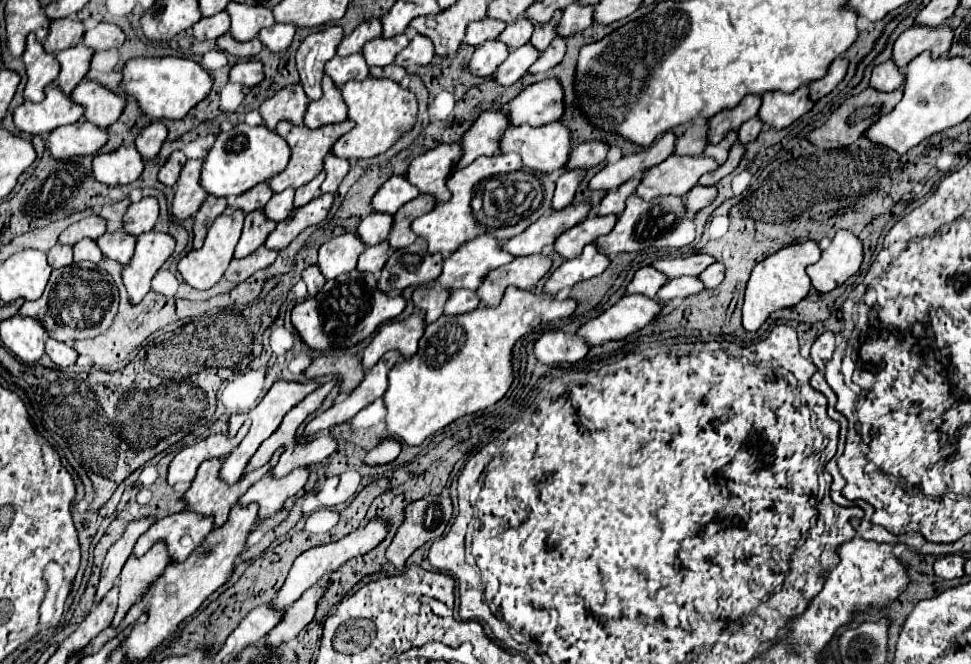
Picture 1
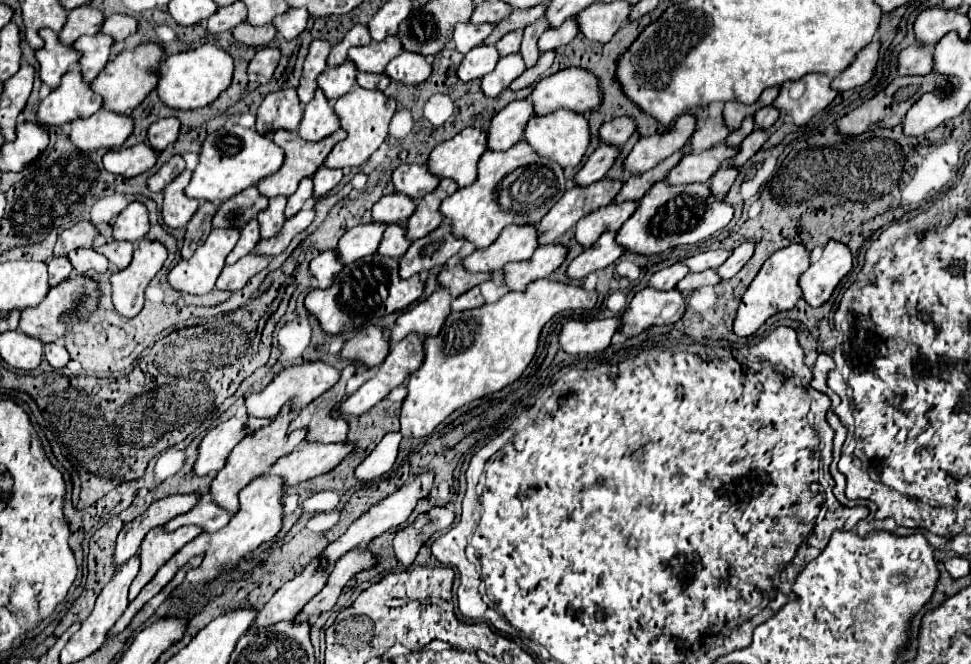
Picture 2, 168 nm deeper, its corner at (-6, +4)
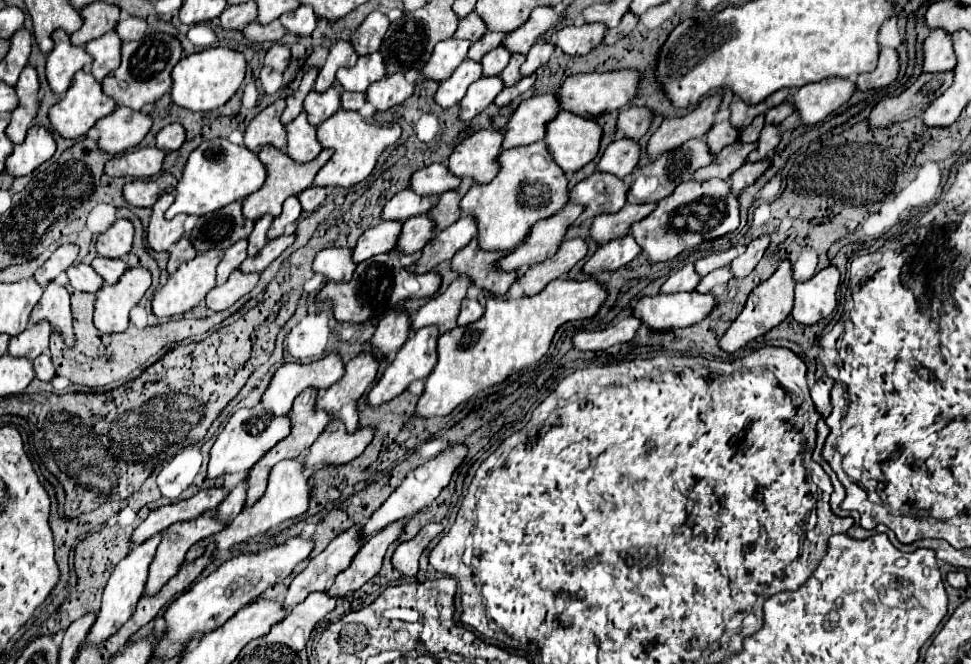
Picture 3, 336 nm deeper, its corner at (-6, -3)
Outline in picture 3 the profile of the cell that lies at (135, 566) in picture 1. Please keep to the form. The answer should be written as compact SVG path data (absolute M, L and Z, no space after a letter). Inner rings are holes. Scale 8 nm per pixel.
M207 511L193 521L169 525L161 533L163 539L149 567L149 577L147 577L143 595L155 595L167 583L167 579L171 579L179 571L187 549L195 545L197 541L219 533L221 529L223 529L221 523L213 519L213 511Z

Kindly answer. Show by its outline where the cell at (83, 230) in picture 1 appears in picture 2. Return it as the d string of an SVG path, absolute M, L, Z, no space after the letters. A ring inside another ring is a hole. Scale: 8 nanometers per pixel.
M83 220L83 222L77 222L75 226L67 228L67 230L59 236L53 252L55 252L55 256L67 256L71 250L91 248L91 242L93 242L93 238L95 238L97 234L99 234L99 232L97 232L97 228L95 228L91 222L85 222L85 220Z

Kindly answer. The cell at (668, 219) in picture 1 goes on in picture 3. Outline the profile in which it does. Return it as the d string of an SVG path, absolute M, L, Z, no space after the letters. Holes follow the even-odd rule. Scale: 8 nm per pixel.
M721 179L709 181L687 181L681 183L671 195L661 199L651 215L633 223L631 235L639 243L649 263L669 261L691 249L703 241L711 241L723 237L739 227L739 203L737 197L731 195L729 183Z

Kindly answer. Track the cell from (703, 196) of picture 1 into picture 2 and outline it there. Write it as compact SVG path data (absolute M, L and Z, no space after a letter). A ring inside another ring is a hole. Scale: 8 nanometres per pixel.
M721 168L713 178L711 178L711 194L713 200L723 200L725 194L729 192L729 188L733 186L735 178L739 174L739 168Z

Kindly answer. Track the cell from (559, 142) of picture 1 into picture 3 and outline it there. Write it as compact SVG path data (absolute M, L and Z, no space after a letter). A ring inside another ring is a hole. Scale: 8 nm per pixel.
M561 111L545 125L543 141L553 155L553 161L565 173L575 173L597 155L601 127L593 119Z

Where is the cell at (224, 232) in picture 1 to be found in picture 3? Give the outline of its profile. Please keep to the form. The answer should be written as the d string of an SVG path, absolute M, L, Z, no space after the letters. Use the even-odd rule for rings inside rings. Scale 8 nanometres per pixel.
M209 249L205 253L199 253L197 257L193 257L191 261L183 263L173 275L169 275L169 281L155 293L153 297L153 313L157 317L175 317L175 315L183 315L187 313L191 307L199 305L205 295L217 285L215 283L215 269L217 269L217 263L223 259L225 251L219 251L219 249Z

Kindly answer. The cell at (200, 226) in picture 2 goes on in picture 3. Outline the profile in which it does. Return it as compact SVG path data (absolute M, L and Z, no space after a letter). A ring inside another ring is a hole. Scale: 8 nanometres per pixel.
M181 237L171 249L169 249L171 257L169 257L169 263L167 263L167 271L173 273L173 263L185 263L189 259L193 259L197 255L197 249L193 247L193 243L187 239L187 237Z

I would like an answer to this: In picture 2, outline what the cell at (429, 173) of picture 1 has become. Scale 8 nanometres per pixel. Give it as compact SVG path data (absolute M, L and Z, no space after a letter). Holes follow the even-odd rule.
M465 128L455 138L435 146L427 166L429 166L429 170L433 174L437 174L441 178L453 178L463 188L463 186L469 186L469 184L473 184L477 180L477 162L483 156L485 150L487 150L485 130L481 130L481 128Z

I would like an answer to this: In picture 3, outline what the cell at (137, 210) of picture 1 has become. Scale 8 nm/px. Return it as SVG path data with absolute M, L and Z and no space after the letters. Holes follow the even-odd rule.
M117 219L99 239L97 253L101 257L123 257L133 247L133 223L129 219Z

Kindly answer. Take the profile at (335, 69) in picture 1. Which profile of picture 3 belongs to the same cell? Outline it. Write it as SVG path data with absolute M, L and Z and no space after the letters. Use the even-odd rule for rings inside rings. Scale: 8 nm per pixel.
M341 83L331 85L325 93L311 91L305 99L305 111L309 113L309 123L319 125L329 119L341 107Z

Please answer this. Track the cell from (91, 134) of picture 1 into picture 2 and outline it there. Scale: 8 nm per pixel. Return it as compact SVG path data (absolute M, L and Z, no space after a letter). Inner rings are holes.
M97 110L93 116L71 124L71 142L79 150L119 148L133 132L133 118L127 114Z

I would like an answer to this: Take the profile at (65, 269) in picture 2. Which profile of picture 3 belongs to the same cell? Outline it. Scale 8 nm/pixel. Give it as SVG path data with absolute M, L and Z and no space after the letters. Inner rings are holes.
M51 281L37 307L33 309L33 315L31 315L31 321L29 325L41 321L41 319L47 319L59 333L65 335L65 341L67 343L73 343L73 329L71 329L71 307L69 307L69 293L63 285L59 285L57 281Z

